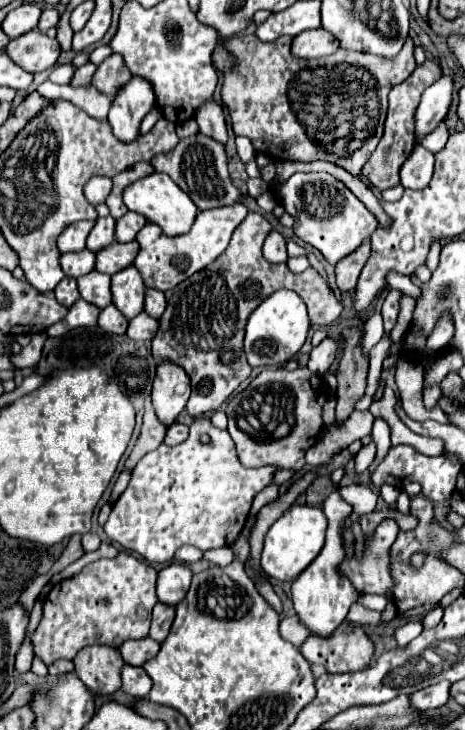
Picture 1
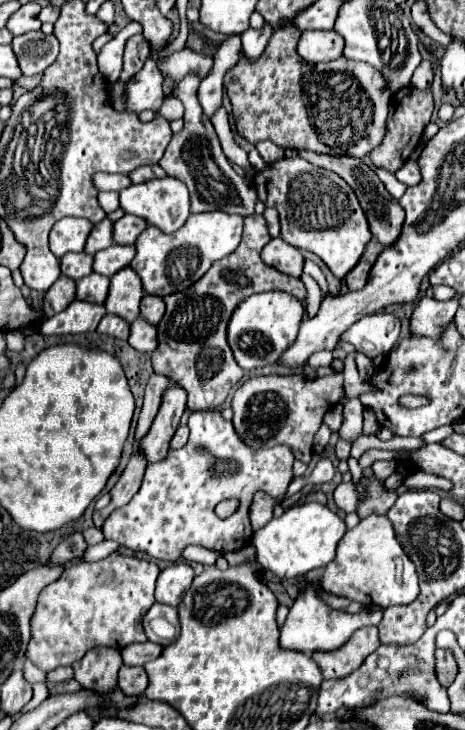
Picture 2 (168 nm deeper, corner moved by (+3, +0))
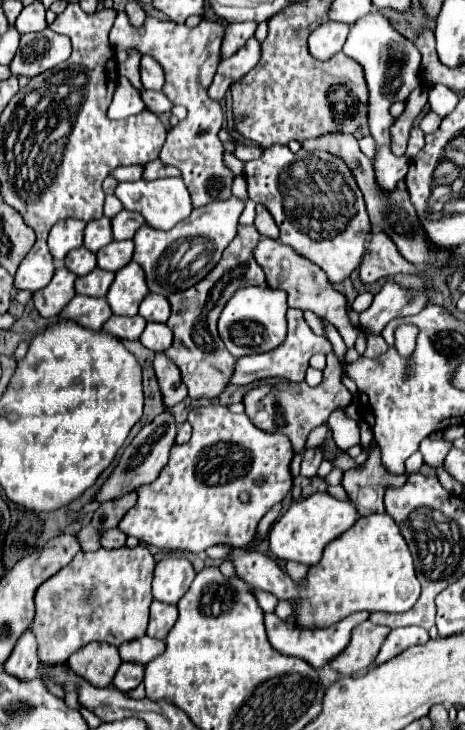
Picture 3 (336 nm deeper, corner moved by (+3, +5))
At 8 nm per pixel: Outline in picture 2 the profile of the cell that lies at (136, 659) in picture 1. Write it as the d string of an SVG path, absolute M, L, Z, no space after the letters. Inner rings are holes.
M144 642L144 644L128 644L122 650L122 658L126 666L142 666L154 658L158 658L162 652L160 644L154 642Z

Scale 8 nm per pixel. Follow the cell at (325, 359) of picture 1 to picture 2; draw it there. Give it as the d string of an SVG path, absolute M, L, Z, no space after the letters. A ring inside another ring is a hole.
M368 314L350 326L342 334L342 340L354 344L356 352L376 358L386 356L398 342L398 336L400 318L394 314Z

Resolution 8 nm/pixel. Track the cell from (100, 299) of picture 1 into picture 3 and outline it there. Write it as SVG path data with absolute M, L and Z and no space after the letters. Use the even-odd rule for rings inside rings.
M96 267L88 275L76 279L76 293L88 295L88 297L106 297L112 281L114 281L114 273L102 271Z

